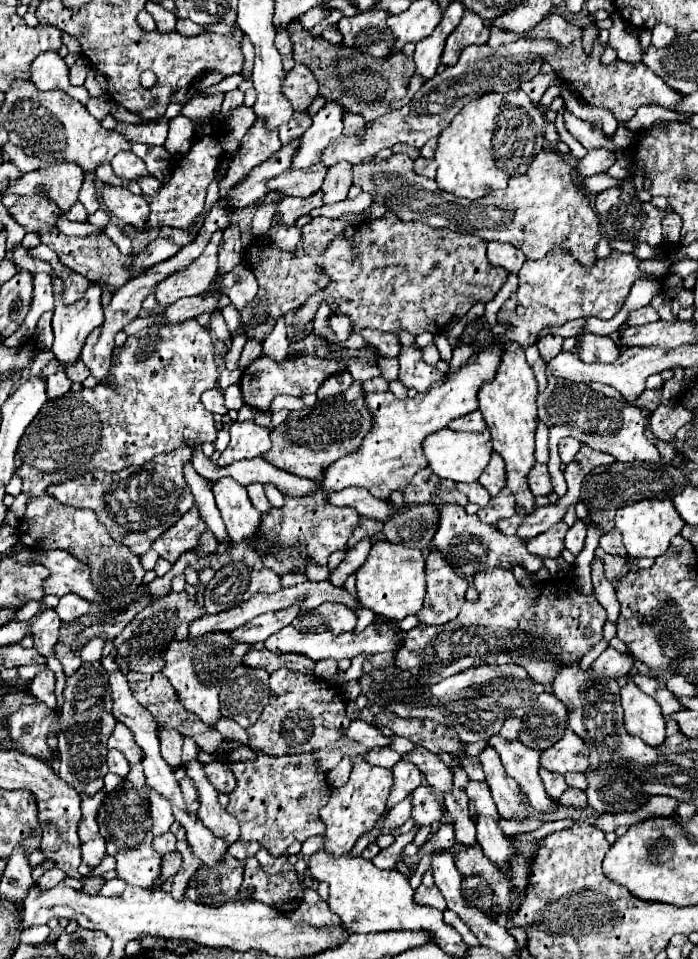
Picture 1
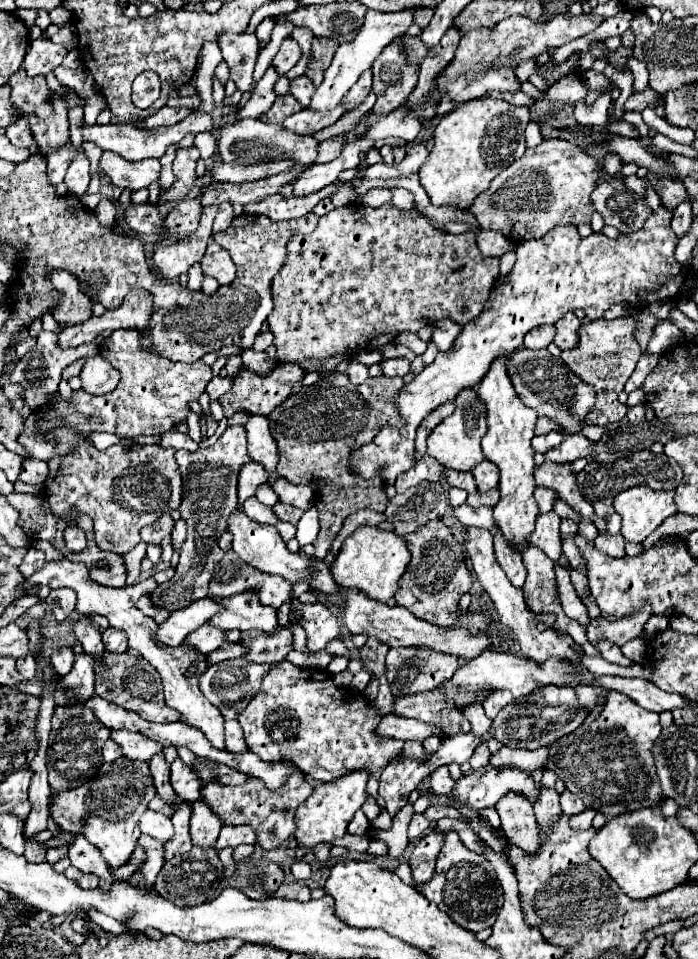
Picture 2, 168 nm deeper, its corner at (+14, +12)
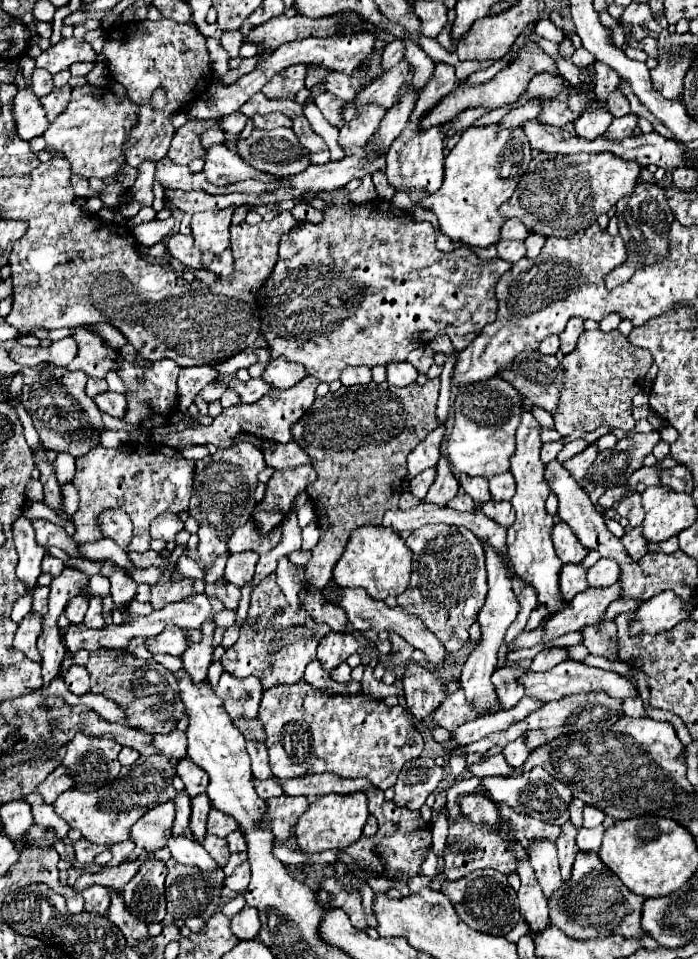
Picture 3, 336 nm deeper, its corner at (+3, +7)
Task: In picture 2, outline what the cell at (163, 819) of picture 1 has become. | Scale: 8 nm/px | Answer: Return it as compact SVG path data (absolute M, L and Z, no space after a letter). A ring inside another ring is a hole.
M146 810L140 818L140 830L142 834L148 834L148 836L154 836L162 842L170 840L174 830L172 830L172 822L170 818L166 818L164 814L160 812L154 812L154 810Z

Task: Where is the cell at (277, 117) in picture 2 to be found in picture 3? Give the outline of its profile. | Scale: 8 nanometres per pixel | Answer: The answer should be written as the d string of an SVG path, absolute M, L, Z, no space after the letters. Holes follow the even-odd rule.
M269 113L269 115L253 115L253 129L265 129L271 131L275 127L293 127L293 121L285 117L283 113Z

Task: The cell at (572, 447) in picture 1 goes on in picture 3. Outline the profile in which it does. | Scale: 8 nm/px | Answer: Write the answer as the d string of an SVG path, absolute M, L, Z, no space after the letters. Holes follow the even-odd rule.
M553 441L553 443L545 443L543 445L543 449L541 449L541 461L543 463L549 463L549 461L553 461L555 457L557 457L557 453L561 451L561 443L557 443L557 441Z

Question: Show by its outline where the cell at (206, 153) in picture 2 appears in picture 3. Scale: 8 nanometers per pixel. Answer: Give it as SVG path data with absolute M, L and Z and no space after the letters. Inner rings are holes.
M215 125L215 127L211 127L211 129L207 129L205 133L201 133L201 137L199 137L199 141L201 141L201 145L203 147L211 147L211 145L219 145L219 143L225 143L225 133Z

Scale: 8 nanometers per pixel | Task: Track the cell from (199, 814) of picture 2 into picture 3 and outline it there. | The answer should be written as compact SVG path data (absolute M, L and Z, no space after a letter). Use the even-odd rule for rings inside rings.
M207 835L205 841L203 841L203 847L205 851L223 867L229 859L229 847L227 847L227 841L221 839L221 837L215 837L215 835Z

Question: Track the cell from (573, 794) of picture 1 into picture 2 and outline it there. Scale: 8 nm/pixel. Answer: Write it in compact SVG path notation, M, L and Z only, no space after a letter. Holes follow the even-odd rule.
M564 790L564 792L560 794L560 804L562 804L562 812L568 814L568 816L578 814L578 812L582 812L582 810L586 808L584 802L582 802L576 794L572 794L570 790Z

